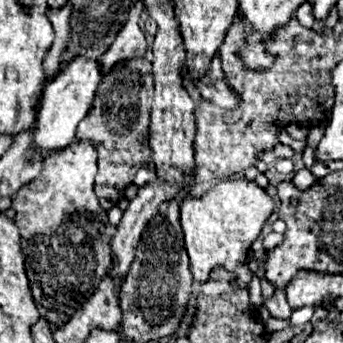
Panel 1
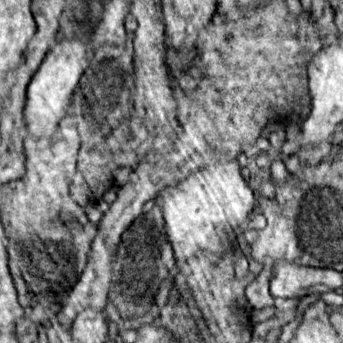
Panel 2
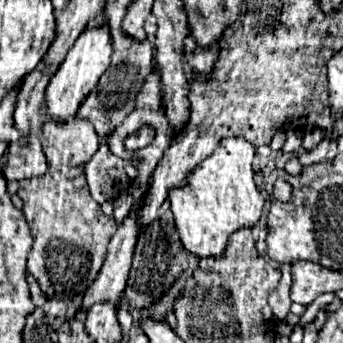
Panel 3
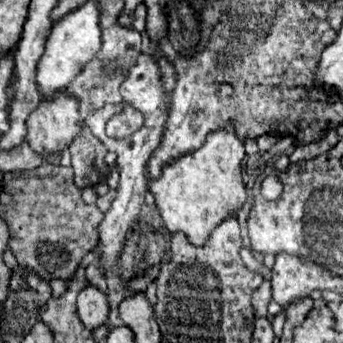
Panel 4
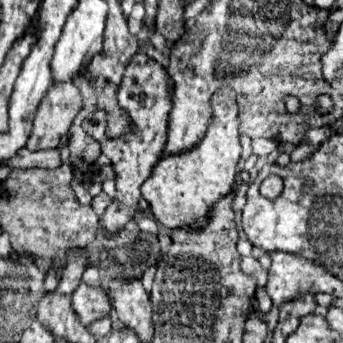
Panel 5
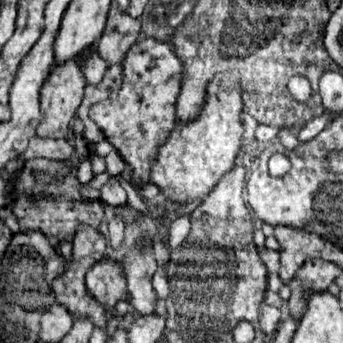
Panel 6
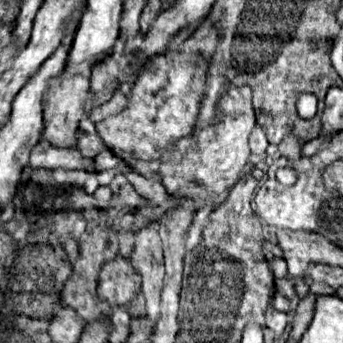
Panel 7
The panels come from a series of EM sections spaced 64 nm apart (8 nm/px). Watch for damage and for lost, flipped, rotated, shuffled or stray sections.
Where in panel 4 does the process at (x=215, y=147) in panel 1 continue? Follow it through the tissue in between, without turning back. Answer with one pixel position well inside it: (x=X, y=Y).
(x=265, y=41)

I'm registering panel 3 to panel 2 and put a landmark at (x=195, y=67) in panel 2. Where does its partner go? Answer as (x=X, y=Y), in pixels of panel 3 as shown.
(x=219, y=69)

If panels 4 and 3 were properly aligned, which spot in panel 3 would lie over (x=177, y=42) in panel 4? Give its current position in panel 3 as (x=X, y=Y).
(x=189, y=46)

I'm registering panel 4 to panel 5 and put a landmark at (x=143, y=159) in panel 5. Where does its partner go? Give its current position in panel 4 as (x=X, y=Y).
(x=146, y=153)

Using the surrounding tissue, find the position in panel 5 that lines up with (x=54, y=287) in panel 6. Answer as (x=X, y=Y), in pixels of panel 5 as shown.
(x=39, y=295)

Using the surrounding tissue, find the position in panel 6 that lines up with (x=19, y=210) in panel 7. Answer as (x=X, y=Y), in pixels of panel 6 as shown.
(x=11, y=197)

